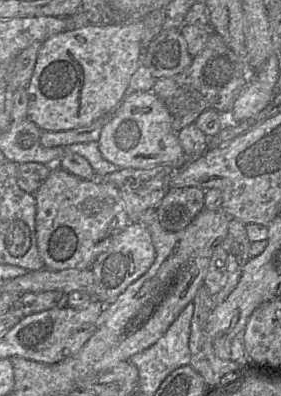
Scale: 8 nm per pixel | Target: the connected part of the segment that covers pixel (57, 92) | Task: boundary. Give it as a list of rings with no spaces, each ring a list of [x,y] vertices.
[[[142,19],[122,21],[116,24],[95,25],[90,24],[58,33],[41,43],[32,77],[27,84],[28,111],[27,117],[31,119],[42,131],[58,132],[87,126],[104,115],[115,111],[129,92],[129,83],[136,72],[144,55],[143,37],[145,25]]]

